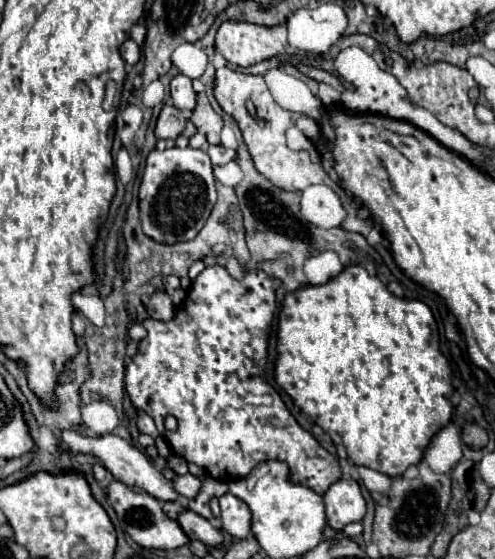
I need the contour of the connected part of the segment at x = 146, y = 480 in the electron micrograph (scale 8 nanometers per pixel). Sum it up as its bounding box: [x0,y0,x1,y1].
[61,429,179,501]

